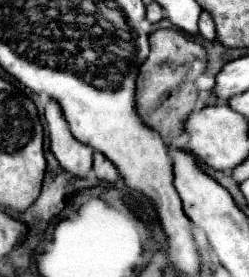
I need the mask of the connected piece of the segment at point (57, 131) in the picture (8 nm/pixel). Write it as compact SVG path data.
M54 100L46 104L46 124L50 132L50 150L60 162L60 166L76 178L88 178L88 174L92 172L94 150L76 142Z

